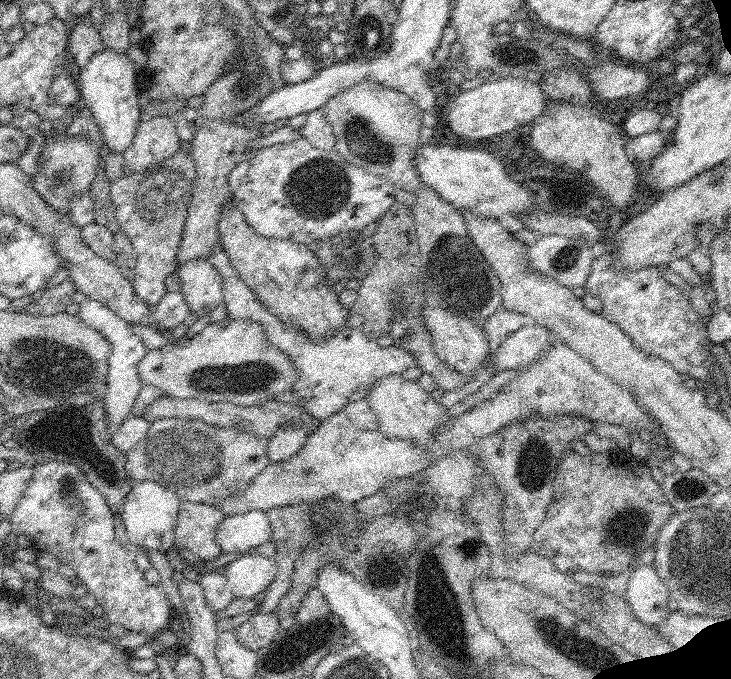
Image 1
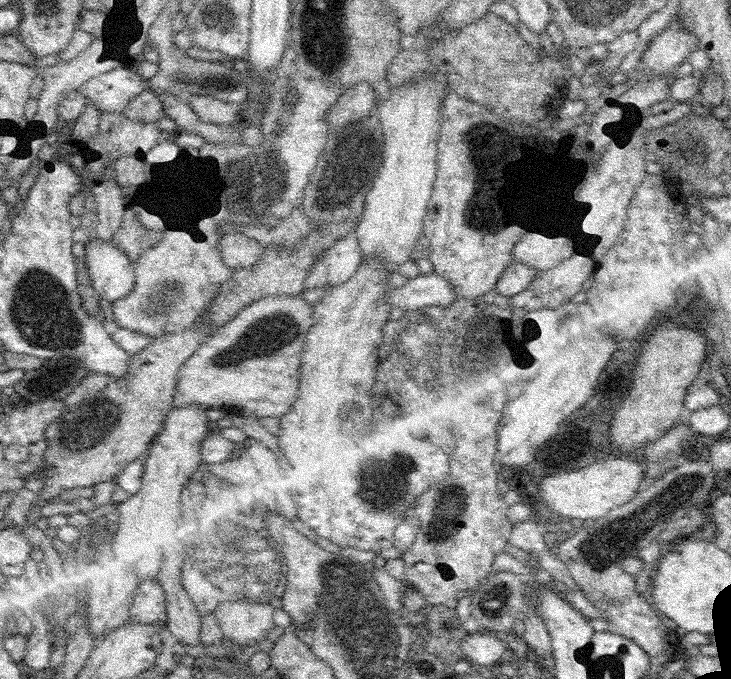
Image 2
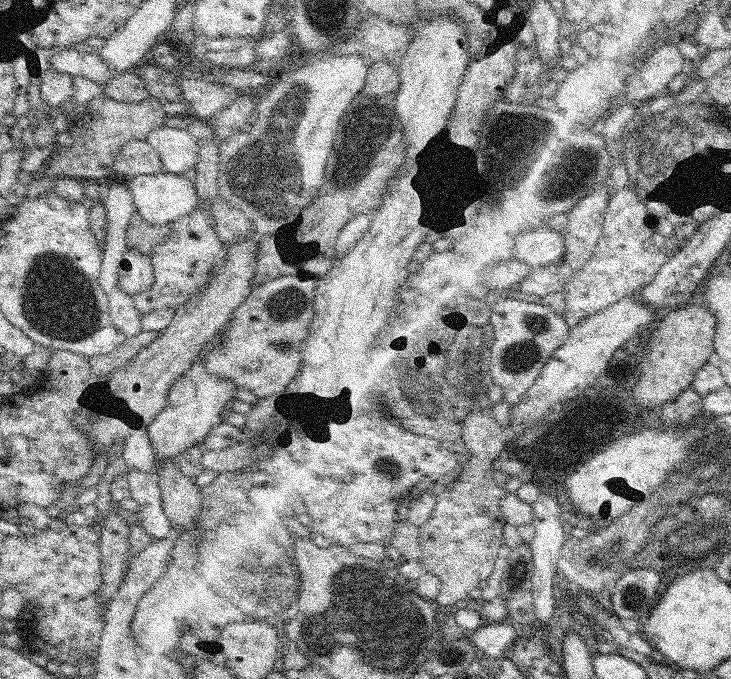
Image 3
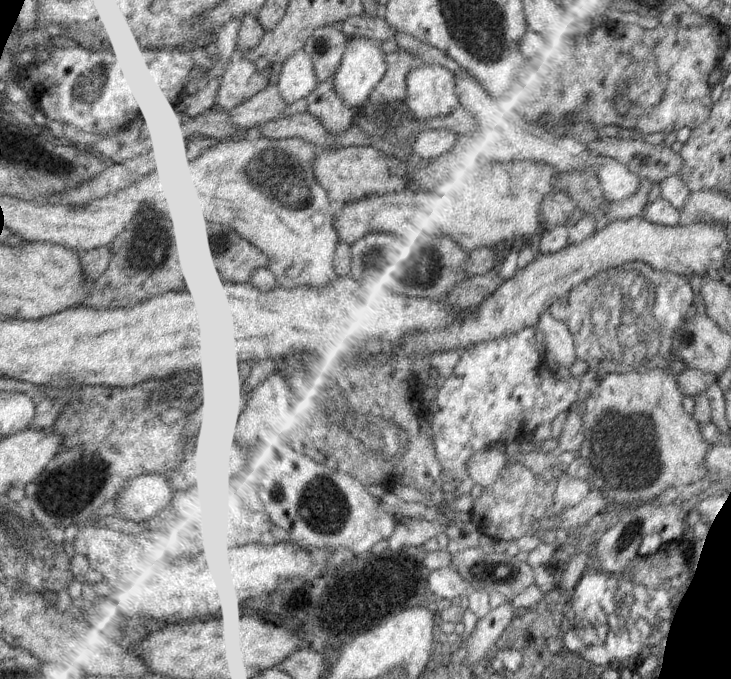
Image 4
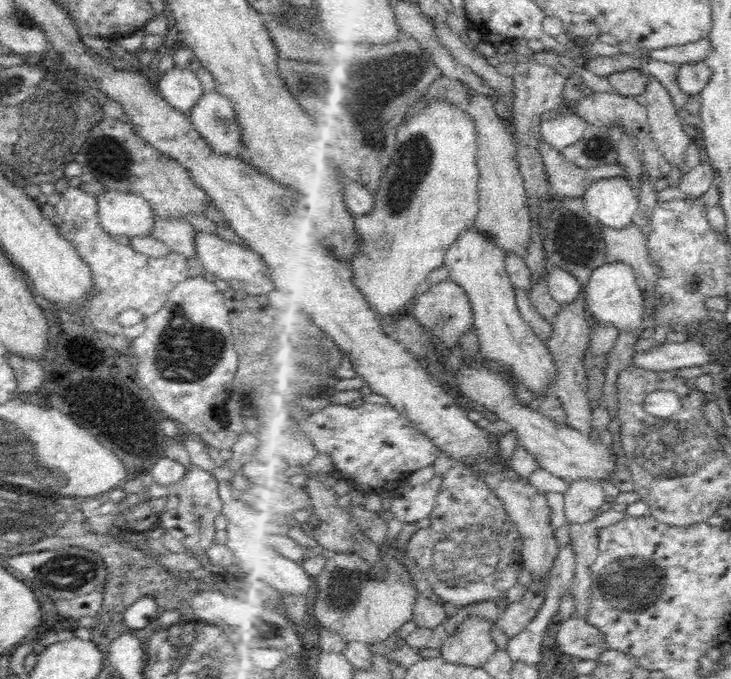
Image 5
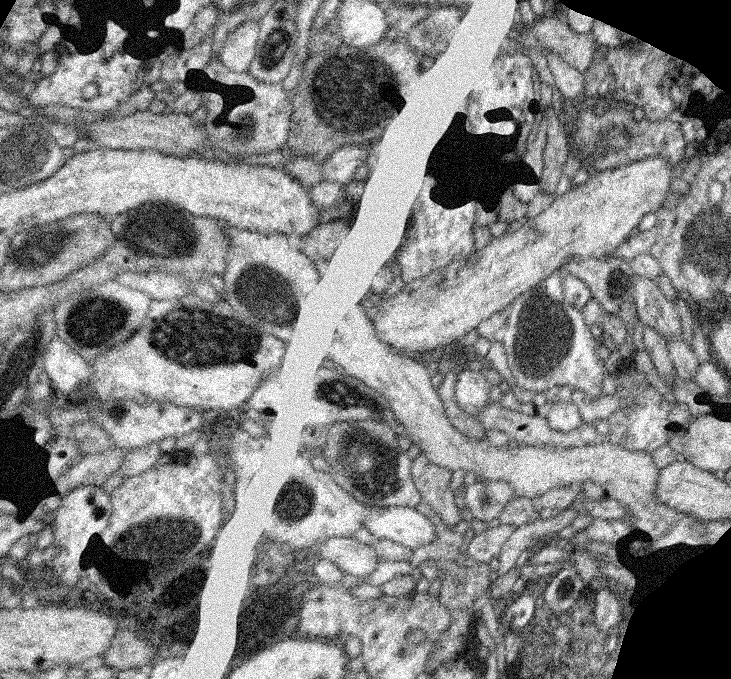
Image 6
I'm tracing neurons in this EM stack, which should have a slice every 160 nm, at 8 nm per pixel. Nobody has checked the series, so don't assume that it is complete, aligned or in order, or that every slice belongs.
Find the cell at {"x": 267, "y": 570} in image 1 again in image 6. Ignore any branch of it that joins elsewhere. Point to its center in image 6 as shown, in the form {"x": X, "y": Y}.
{"x": 238, "y": 51}

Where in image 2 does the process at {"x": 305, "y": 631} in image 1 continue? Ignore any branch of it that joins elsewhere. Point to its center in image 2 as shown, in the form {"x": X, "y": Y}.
{"x": 177, "y": 75}

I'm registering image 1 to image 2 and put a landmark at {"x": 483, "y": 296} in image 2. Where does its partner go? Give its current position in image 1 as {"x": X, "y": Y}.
{"x": 483, "y": 329}

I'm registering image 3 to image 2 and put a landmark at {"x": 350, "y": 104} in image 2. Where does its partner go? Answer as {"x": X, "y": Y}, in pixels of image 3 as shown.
{"x": 355, "y": 103}

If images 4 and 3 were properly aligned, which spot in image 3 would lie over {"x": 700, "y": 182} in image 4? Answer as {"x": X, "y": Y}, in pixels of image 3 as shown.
{"x": 122, "y": 556}

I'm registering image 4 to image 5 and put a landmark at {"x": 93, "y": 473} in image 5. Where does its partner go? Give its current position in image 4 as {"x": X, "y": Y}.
{"x": 397, "y": 647}

